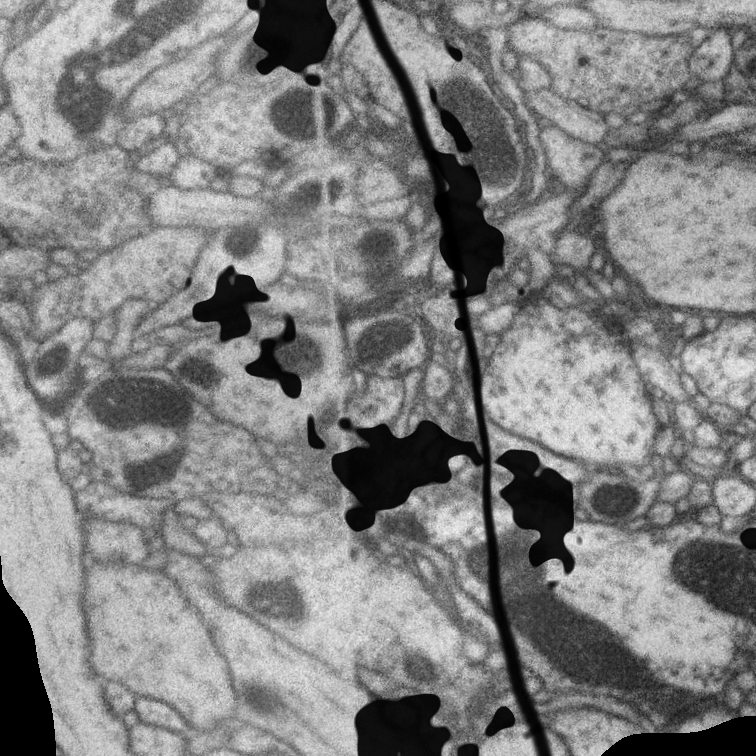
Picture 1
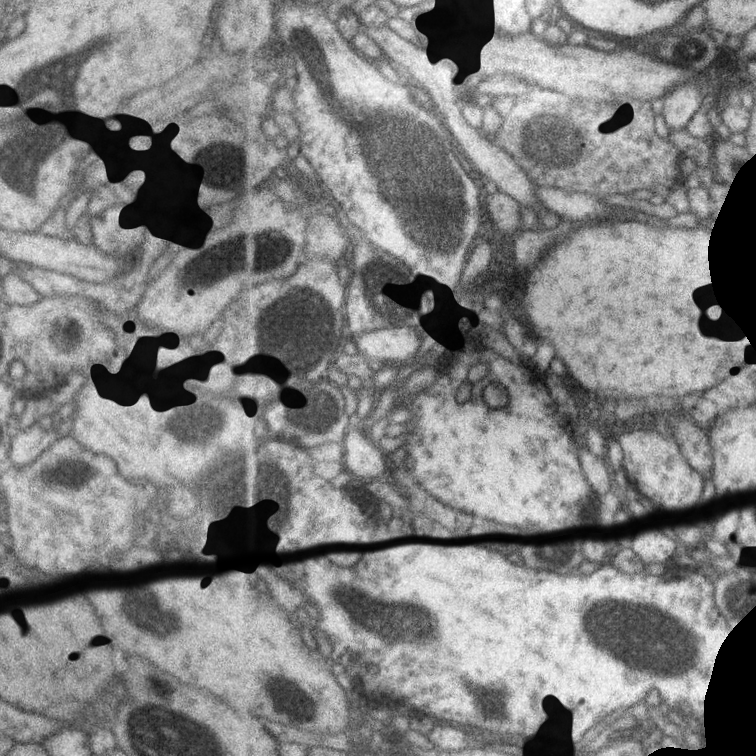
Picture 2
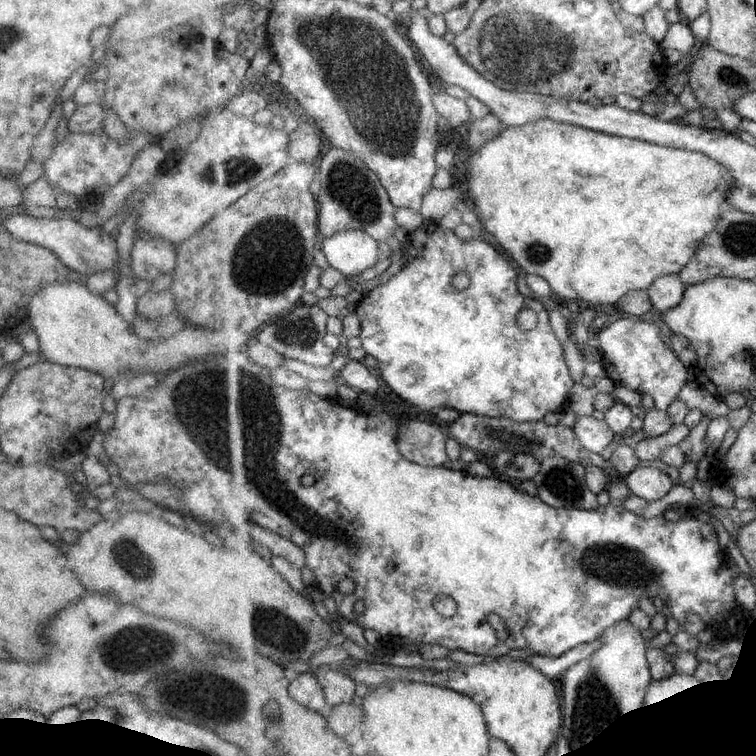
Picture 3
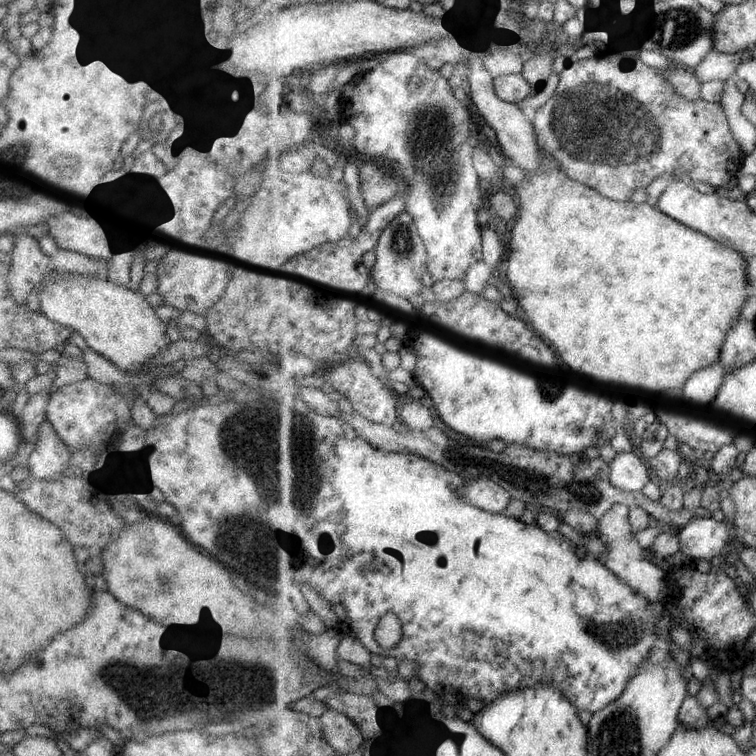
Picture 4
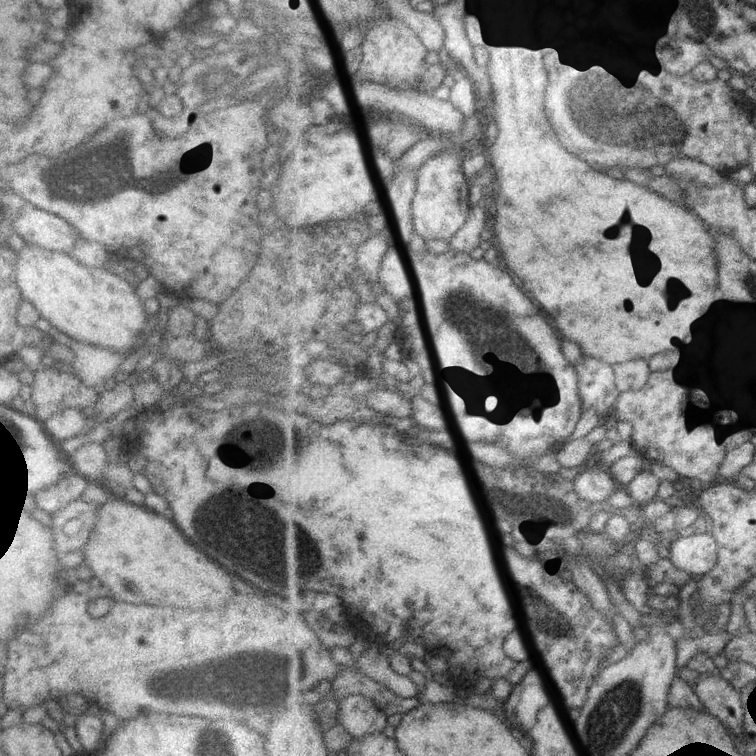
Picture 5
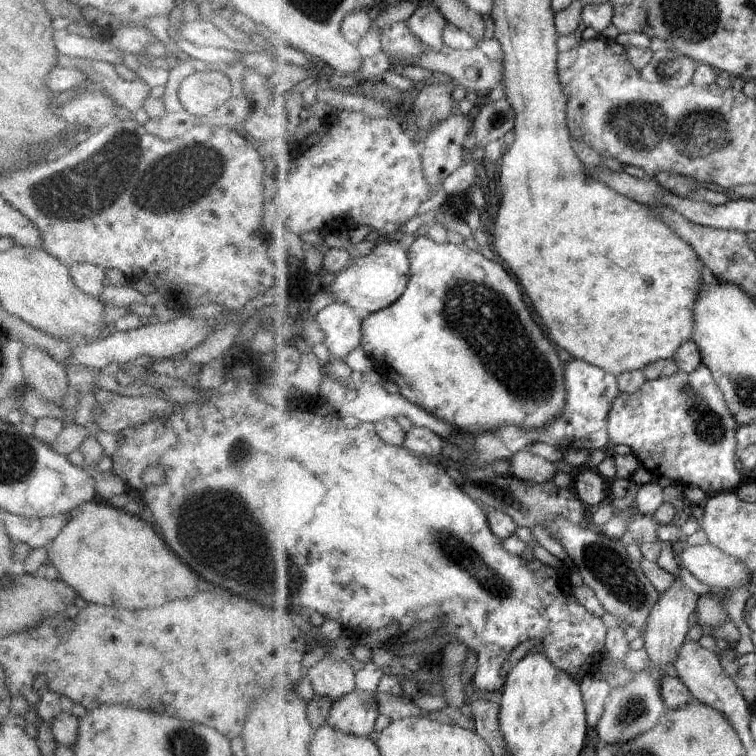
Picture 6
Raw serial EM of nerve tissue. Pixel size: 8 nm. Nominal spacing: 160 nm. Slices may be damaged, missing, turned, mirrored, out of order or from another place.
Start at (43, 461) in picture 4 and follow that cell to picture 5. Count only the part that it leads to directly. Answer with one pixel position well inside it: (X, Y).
(51, 499)

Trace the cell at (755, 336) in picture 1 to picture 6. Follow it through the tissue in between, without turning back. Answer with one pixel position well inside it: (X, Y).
(680, 427)

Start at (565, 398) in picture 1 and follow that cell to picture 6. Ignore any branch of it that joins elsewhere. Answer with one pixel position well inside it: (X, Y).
(461, 342)

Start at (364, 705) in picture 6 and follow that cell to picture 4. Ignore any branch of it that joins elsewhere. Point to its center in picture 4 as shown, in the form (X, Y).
(345, 737)

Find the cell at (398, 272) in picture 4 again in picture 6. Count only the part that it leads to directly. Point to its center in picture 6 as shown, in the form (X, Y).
(442, 154)

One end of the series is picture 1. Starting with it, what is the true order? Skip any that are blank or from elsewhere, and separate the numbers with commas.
1, 2, 3, 4, 5, 6

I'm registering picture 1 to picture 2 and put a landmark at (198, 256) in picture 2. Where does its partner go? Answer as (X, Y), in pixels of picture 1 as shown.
(272, 199)

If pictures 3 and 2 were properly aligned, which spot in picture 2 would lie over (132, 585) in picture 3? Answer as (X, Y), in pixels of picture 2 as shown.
(129, 621)

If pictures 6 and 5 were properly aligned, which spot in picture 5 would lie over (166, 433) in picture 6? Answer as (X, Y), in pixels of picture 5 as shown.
(177, 420)

